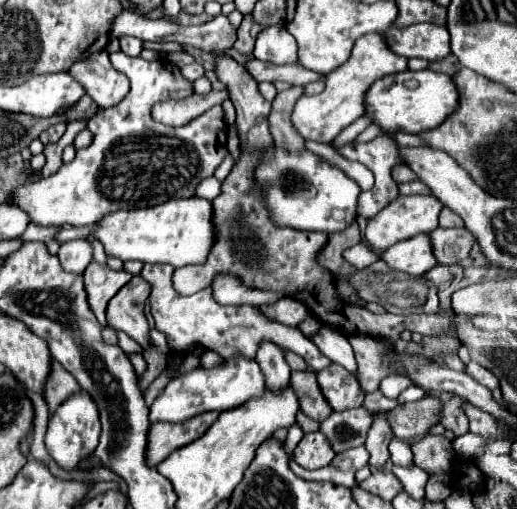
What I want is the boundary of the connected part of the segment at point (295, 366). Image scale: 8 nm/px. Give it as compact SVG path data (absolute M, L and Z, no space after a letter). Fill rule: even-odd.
M285 351L285 361L287 361L287 365L293 369L293 371L313 371L313 369L309 369L307 367L307 363L299 357L299 355L295 355L295 353L291 353L291 351Z

